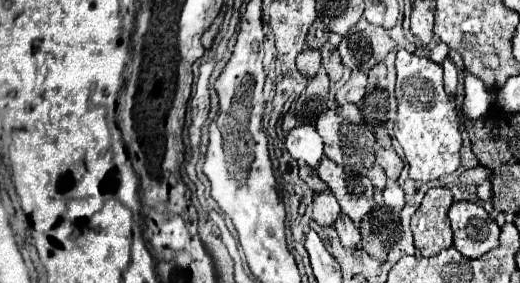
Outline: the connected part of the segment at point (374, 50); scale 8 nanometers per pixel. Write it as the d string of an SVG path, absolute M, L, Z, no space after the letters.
M360 19L346 33L346 37L342 37L338 51L346 67L368 73L376 63L384 61L384 57L394 47L396 45L386 29L382 29L380 25L372 25L366 19Z

